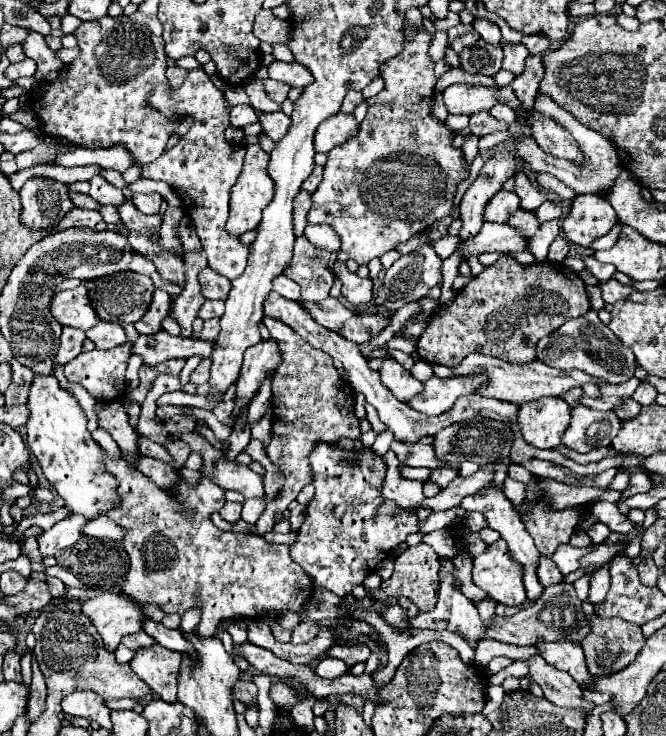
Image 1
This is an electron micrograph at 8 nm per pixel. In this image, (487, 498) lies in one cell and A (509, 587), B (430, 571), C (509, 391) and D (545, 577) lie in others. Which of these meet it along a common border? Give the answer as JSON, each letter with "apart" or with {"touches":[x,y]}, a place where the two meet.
{"A":{"touches":[518,566]},"B":"apart","C":"apart","D":{"touches":[537,574]}}

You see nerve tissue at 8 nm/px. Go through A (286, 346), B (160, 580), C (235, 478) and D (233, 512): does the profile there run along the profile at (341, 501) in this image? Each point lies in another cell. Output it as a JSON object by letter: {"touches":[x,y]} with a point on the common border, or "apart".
{"A":{"touches":[328,444]},"B":{"touches":[300,566]},"C":"apart","D":"apart"}

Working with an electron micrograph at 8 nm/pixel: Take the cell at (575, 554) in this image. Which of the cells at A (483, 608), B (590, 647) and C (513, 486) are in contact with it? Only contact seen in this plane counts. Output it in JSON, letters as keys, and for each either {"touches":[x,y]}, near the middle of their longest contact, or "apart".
{"A":"apart","B":"apart","C":"apart"}

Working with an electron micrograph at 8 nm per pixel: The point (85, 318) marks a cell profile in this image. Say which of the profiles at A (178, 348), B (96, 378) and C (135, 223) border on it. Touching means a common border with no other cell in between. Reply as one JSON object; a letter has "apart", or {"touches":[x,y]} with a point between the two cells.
{"A":"apart","B":"apart","C":"apart"}

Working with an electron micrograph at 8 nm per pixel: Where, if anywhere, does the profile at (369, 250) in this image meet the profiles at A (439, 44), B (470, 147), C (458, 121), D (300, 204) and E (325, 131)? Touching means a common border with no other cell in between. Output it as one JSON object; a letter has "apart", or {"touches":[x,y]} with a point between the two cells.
{"A":{"touches":[429,53]},"B":{"touches":[463,155]},"C":{"touches":[448,126]},"D":{"touches":[309,209]},"E":{"touches":[347,140]}}

